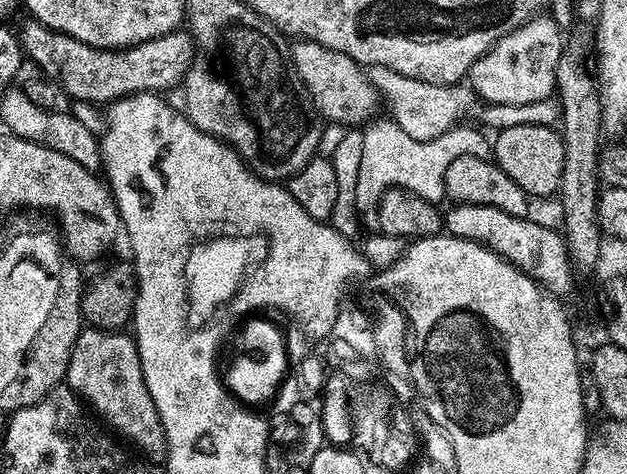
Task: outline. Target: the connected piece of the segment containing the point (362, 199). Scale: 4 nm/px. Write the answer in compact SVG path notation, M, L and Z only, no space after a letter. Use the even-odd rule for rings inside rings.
M393 121L379 122L372 122L363 131L361 167L357 178L356 212L360 224L371 233L379 231L379 202L390 187L417 193L417 197L425 197L425 201L439 205L445 199L445 169L449 169L457 157L491 159L493 155L492 140L468 125L441 133L441 137L433 137L433 141L417 141Z

